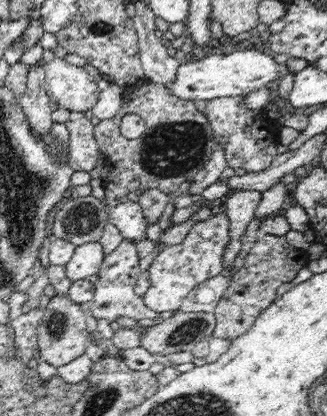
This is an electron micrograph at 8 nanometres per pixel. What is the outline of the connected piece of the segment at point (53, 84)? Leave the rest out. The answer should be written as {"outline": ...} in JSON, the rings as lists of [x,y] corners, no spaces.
{"outline":[[[55,58],[45,67],[45,90],[59,107],[70,111],[88,111],[97,101],[97,79],[83,67]]]}

